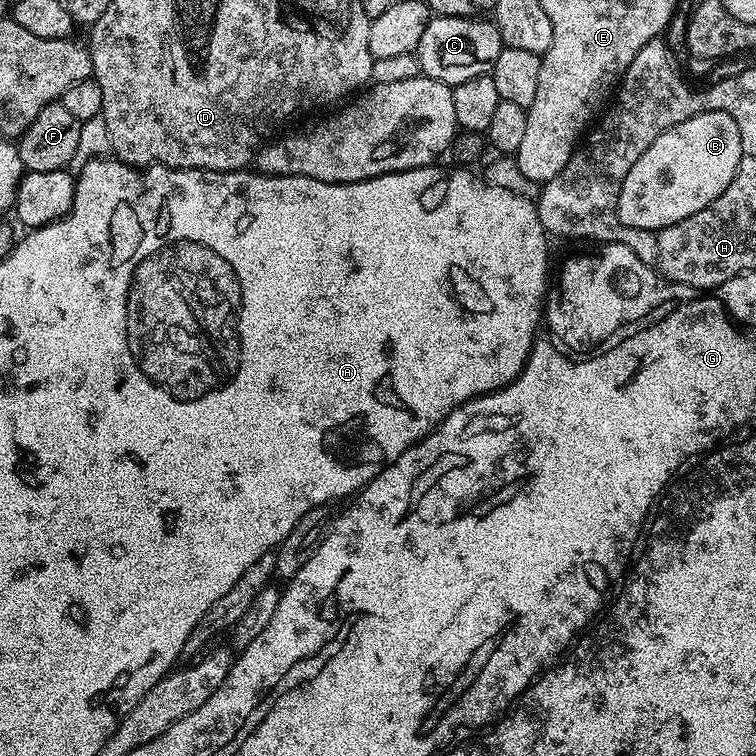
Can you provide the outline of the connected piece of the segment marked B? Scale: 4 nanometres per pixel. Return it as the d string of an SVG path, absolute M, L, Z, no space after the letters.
M702 111L664 131L650 144L650 149L635 160L619 190L616 217L625 228L664 229L704 210L721 196L733 181L741 164L742 138L738 120L725 111Z

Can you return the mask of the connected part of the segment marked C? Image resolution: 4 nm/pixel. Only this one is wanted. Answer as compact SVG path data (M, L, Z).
M432 16L429 19L414 53L423 75L443 84L455 86L462 82L470 82L470 78L491 73L494 62L498 62L498 54L506 45L495 22L488 18L476 19L472 16L462 18Z

